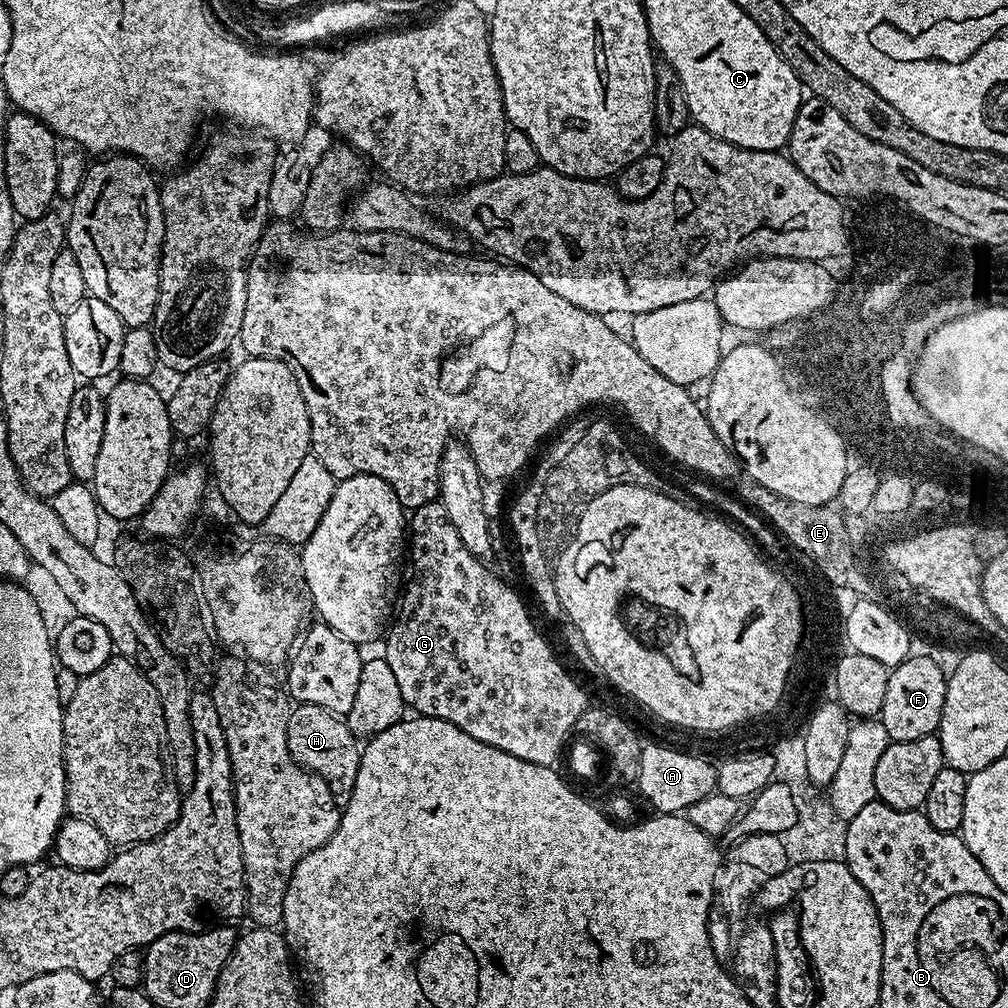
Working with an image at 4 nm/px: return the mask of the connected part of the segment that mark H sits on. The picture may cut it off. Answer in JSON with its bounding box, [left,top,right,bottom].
[286,704,362,804]

